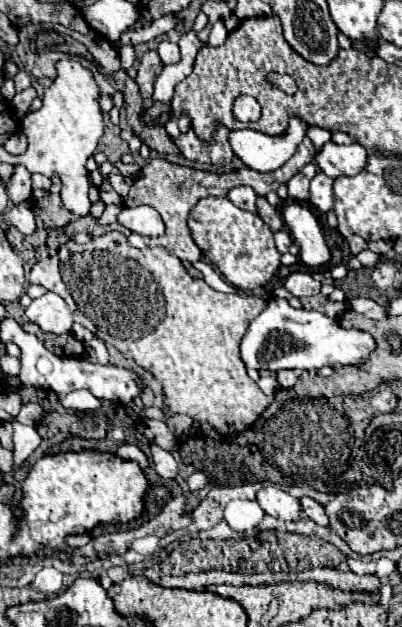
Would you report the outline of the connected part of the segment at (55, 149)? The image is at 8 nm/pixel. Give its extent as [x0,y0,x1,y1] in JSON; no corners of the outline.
[17,59,103,217]

